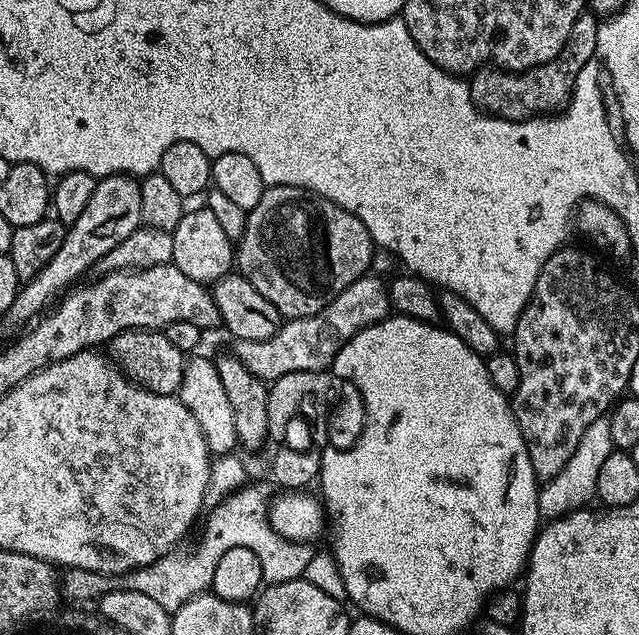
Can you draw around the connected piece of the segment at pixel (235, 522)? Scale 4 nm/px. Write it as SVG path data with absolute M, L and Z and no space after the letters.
M254 482L245 484L242 489L227 495L221 501L224 503L208 519L207 517L203 519L204 531L196 542L196 550L187 554L184 548L174 549L154 564L125 574L98 574L69 569L67 571L69 596L77 598L80 601L77 603L84 604L82 602L87 598L99 600L103 594L115 590L133 590L151 596L157 604L162 604L162 608L175 612L194 596L211 591L214 568L218 568L218 560L222 560L223 554L230 552L230 548L250 548L250 552L254 552L254 556L258 556L262 564L265 583L289 582L304 577L306 564L310 564L314 553L313 547L306 542L290 542L272 527L268 520L268 507L274 497L273 487Z

